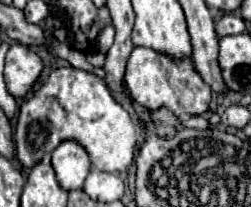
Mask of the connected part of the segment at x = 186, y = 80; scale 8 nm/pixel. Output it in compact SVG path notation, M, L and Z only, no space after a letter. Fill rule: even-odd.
M134 48L128 62L126 62L126 74L124 80L134 96L134 100L144 108L170 108L176 116L182 114L204 114L208 110L208 84L200 78L200 74L194 68L192 58L176 60L168 54L158 54L150 48Z

